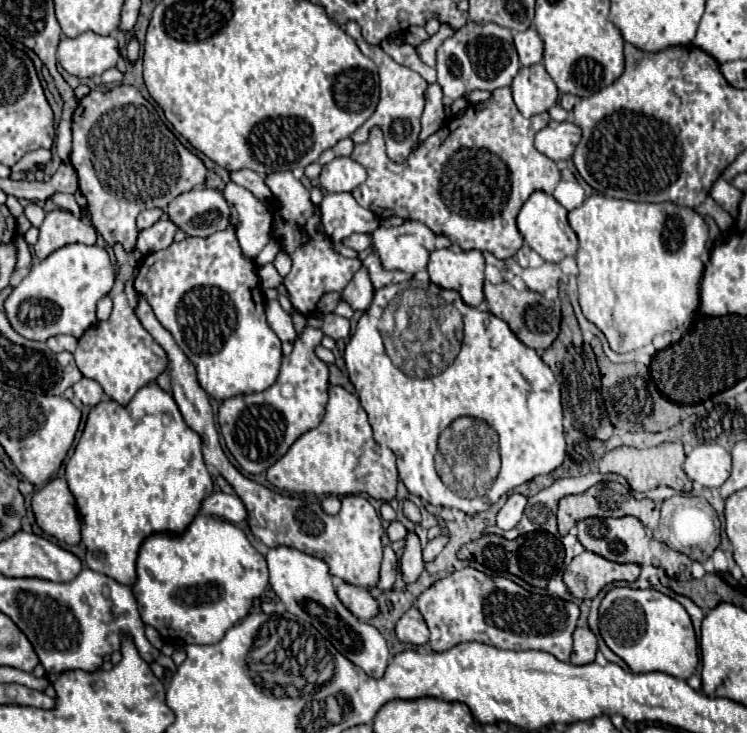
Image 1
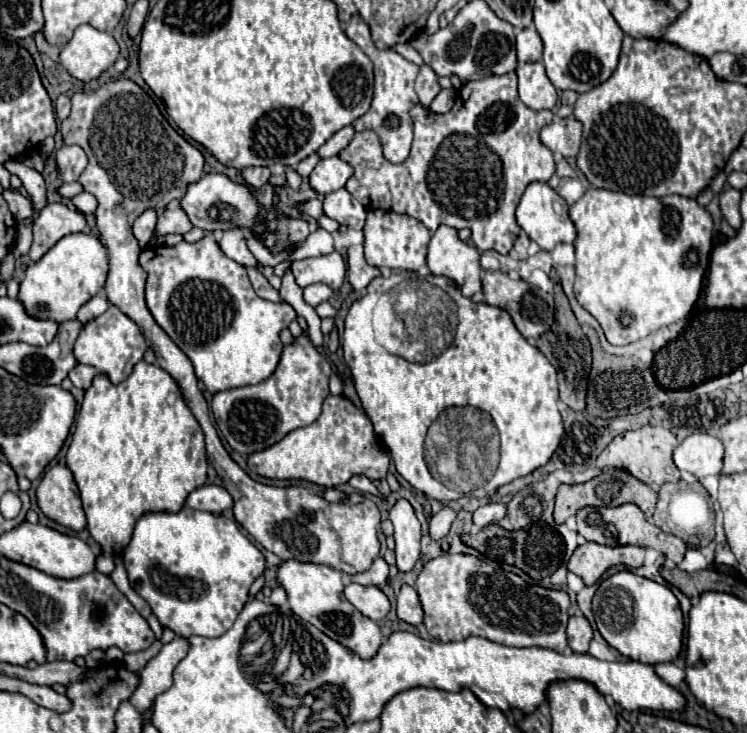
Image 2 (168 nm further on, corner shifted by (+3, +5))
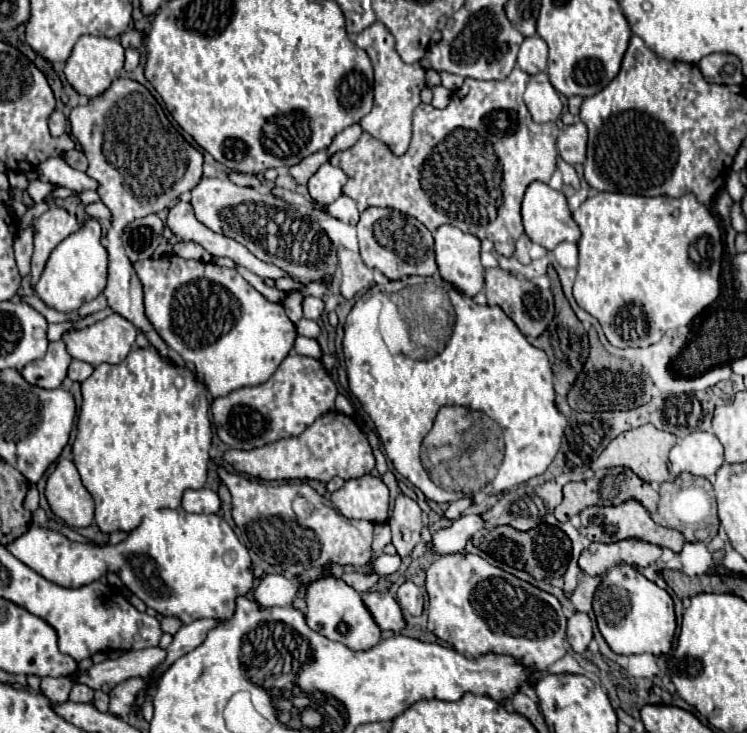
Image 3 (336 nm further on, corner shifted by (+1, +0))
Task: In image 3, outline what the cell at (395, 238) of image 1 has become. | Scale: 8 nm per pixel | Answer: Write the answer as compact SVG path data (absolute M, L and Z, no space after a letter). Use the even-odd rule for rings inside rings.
M367 208L357 222L357 238L361 246L361 258L369 268L379 270L389 280L401 280L405 276L435 276L435 250L431 232L407 214L389 208Z

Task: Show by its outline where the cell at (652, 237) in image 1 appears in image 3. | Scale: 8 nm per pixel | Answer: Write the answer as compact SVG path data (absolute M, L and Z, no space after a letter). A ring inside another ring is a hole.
M597 192L573 212L573 220L581 228L581 238L577 242L579 270L573 286L577 304L599 320L607 340L617 348L649 346L659 342L667 332L675 349L680 351L688 342L693 318L713 304L721 290L723 236L707 206L693 194L679 198L647 198L619 192Z

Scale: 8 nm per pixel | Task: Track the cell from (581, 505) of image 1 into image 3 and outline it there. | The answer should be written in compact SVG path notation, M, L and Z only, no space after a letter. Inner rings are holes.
M591 480L569 482L563 486L563 502L555 508L555 518L559 522L569 520L571 516L579 514L583 508L596 505L596 487Z

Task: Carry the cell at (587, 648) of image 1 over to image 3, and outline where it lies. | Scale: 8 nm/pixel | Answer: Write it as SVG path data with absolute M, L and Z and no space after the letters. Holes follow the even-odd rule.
M575 612L571 618L569 618L569 624L567 624L567 642L571 644L571 648L581 654L587 650L589 642L593 638L593 630L591 630L591 618L583 612Z

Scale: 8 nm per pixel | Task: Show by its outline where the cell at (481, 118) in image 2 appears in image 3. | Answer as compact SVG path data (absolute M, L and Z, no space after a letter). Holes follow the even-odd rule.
M515 66L513 72L503 80L485 82L465 78L463 86L451 94L451 102L443 110L421 102L413 114L413 140L403 156L393 156L383 142L363 132L355 146L335 152L329 158L331 164L341 166L341 170L349 176L349 182L343 186L343 194L353 198L361 212L369 206L399 210L423 222L431 232L435 232L441 224L451 224L463 232L475 234L481 240L491 240L499 254L513 256L515 242L523 234L523 194L533 180L549 182L557 162L555 142L559 128L555 122L547 122L547 134L543 134L543 126L533 122L523 102L527 78L529 74Z

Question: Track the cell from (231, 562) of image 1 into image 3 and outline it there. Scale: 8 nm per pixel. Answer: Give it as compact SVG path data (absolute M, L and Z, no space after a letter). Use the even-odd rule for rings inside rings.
M183 508L175 510L153 510L143 522L129 532L129 536L119 544L99 546L95 542L71 542L59 532L45 528L29 528L27 534L19 536L7 546L7 550L27 564L31 570L65 588L79 588L89 582L99 580L101 576L115 572L121 582L139 596L149 608L157 610L163 616L177 616L183 624L191 624L197 618L219 618L229 620L235 612L235 596L247 594L253 588L251 558L247 548L237 540L231 526L217 514L189 514Z

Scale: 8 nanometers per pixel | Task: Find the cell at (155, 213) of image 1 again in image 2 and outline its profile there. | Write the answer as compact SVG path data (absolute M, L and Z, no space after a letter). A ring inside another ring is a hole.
M153 209L143 211L143 213L135 219L135 223L133 223L133 233L135 233L135 237L137 237L137 241L139 241L139 245L141 245L143 249L155 243L155 239L153 239L155 223L157 223L157 215L155 215Z

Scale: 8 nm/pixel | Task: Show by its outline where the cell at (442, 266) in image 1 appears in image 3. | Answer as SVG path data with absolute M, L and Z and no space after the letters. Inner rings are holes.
M439 226L433 234L435 238L435 254L437 254L437 266L439 266L439 274L445 282L453 284L459 292L467 294L467 296L475 296L477 292L483 290L483 264L479 260L479 252L481 252L481 240L475 238L473 234L465 234L455 226Z

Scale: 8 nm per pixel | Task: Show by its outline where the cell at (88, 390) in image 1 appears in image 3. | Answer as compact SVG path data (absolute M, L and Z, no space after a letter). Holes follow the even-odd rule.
M73 360L71 366L69 366L69 374L67 376L71 380L75 380L75 382L83 382L83 380L87 380L91 376L91 372L93 372L91 364L81 362L81 360Z

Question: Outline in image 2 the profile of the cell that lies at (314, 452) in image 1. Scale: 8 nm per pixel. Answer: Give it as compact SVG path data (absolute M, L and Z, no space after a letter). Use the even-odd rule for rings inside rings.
M329 395L315 423L291 431L279 443L249 457L249 469L261 477L305 479L321 487L347 485L353 475L365 475L371 481L385 479L389 463L389 453L375 435L369 417L345 395Z

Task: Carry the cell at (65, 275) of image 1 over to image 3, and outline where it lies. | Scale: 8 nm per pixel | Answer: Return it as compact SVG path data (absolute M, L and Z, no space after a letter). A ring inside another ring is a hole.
M91 218L51 252L45 270L35 286L35 294L47 306L59 312L75 312L85 302L85 298L97 298L105 284L107 284L107 250L101 244L101 226L95 218Z

